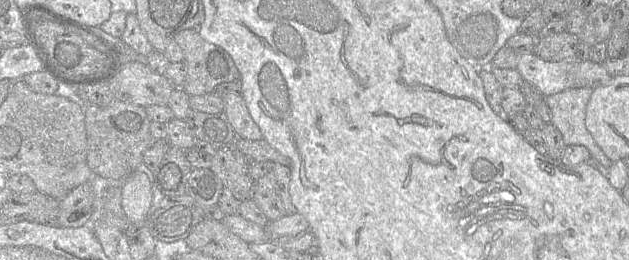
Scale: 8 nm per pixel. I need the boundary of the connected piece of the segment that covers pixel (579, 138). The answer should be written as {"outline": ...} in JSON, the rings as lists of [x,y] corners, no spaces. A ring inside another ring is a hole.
{"outline":[[[569,88],[546,96],[551,123],[559,130],[566,146],[585,146],[595,161],[609,169],[613,162],[604,154],[585,126],[586,105],[592,88]]]}

